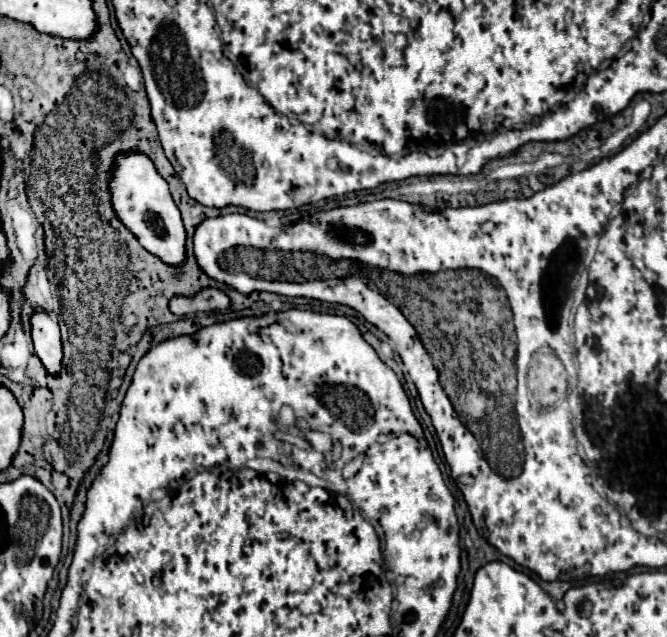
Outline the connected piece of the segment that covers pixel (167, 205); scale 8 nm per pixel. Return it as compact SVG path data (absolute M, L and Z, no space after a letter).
M119 152L115 154L111 166L111 208L115 218L137 238L137 242L165 260L165 264L179 264L185 258L185 228L181 222L181 212L175 206L167 182L157 172L151 158L143 152Z

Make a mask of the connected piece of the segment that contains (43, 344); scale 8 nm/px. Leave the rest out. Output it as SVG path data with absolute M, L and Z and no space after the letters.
M35 310L31 314L31 340L35 354L41 358L49 374L57 374L61 370L63 348L59 322L45 310Z

